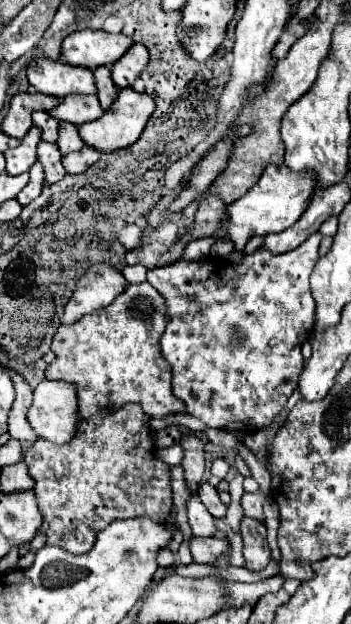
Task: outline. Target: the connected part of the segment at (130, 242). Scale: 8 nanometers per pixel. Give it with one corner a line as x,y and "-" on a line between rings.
128,224
126,228
120,230
120,244
126,246
126,250
134,250
138,246
142,246
142,234
144,234
144,228
138,226
138,224

